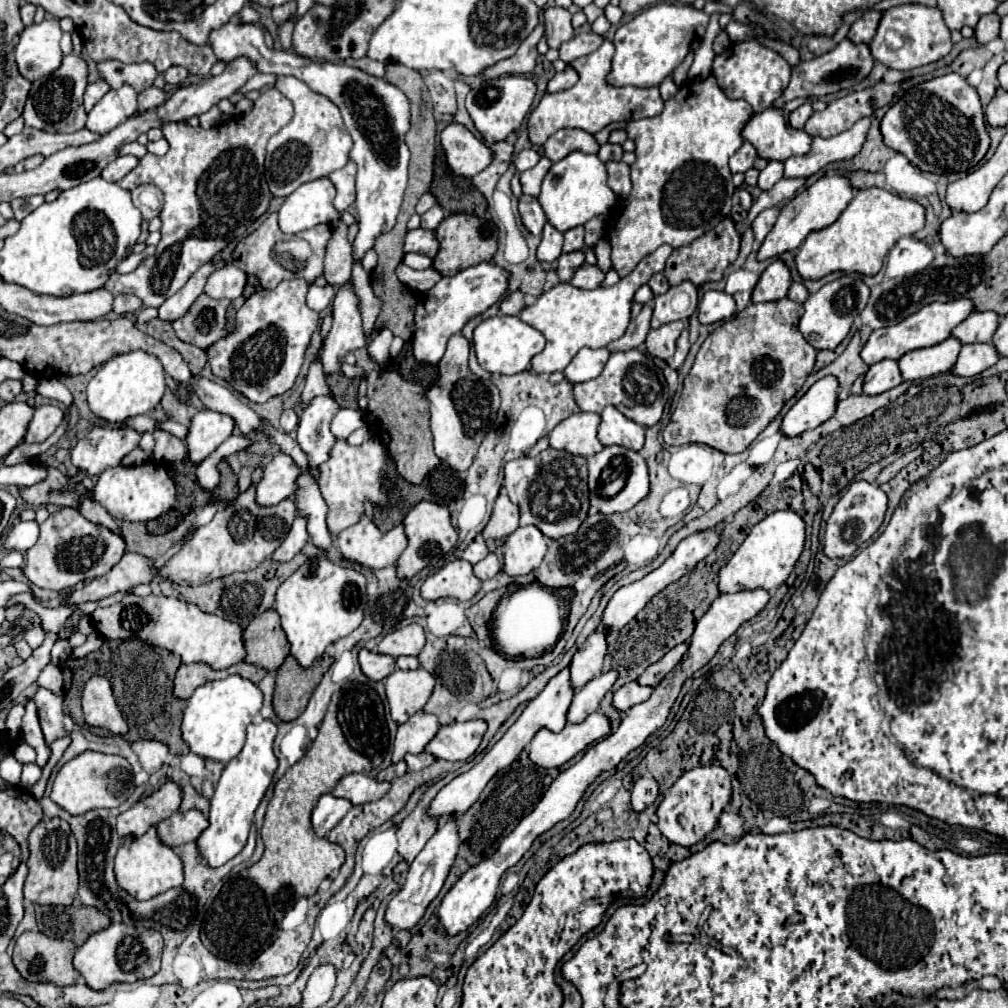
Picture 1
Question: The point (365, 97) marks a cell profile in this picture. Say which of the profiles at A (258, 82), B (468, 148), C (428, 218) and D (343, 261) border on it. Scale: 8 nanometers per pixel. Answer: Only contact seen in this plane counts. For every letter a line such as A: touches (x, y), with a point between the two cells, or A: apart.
A: touches (267, 72)
B: apart
C: apart
D: touches (352, 251)

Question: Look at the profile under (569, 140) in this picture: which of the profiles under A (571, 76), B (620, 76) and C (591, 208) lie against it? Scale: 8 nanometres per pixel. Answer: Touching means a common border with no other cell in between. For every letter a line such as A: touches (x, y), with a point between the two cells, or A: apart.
A: apart
B: apart
C: touches (574, 151)

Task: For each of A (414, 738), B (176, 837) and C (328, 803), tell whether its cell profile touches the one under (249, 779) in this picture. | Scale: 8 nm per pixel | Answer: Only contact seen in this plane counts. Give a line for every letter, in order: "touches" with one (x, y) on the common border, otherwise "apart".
A: apart
B: touches (205, 829)
C: apart

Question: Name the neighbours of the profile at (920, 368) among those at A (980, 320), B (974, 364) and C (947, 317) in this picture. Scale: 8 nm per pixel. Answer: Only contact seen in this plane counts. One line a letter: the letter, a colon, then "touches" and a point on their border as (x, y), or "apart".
A: touches (956, 339)
B: touches (956, 358)
C: touches (923, 347)

